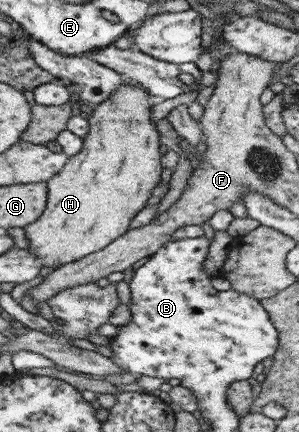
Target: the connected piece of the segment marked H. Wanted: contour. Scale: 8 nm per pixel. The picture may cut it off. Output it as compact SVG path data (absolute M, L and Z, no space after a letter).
M128 76L122 77L126 83L105 102L97 104L89 116L87 122L90 129L83 139L81 152L69 157L61 172L47 181L48 199L42 215L24 228L29 240L28 251L42 260L43 267L75 262L92 252L103 250L123 236L130 229L132 218L146 206L153 187L161 180L163 166L159 146L162 142L156 129L157 122L152 122L149 114L151 94L140 84L129 80Z

